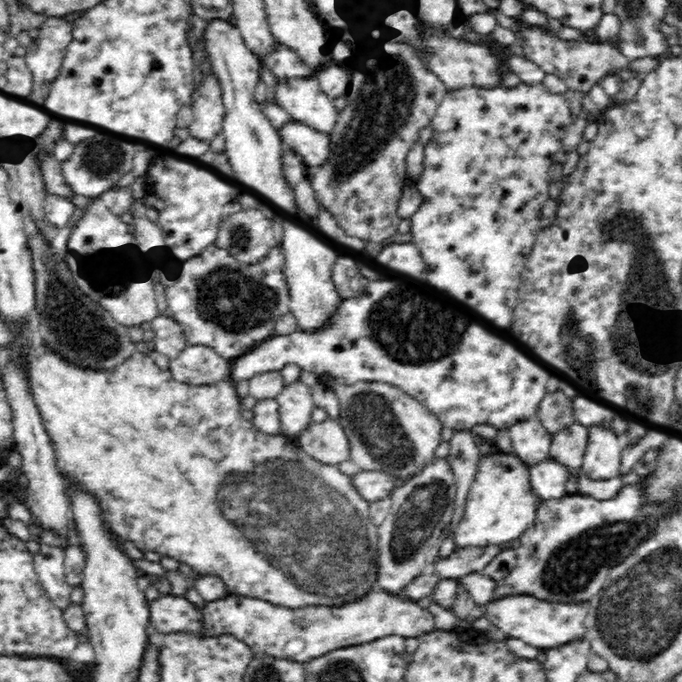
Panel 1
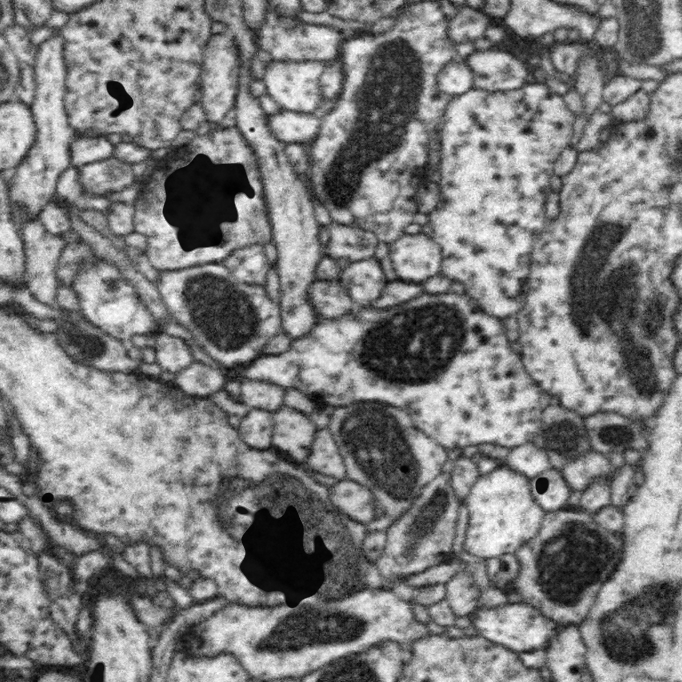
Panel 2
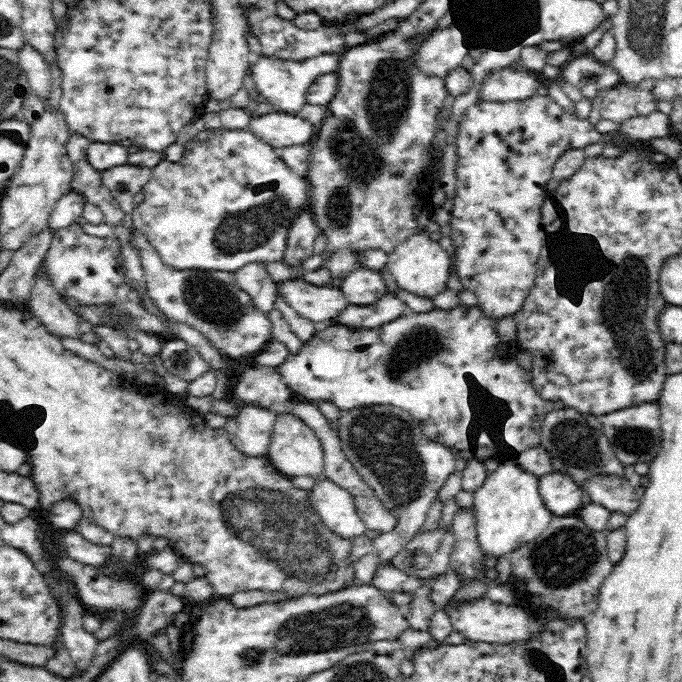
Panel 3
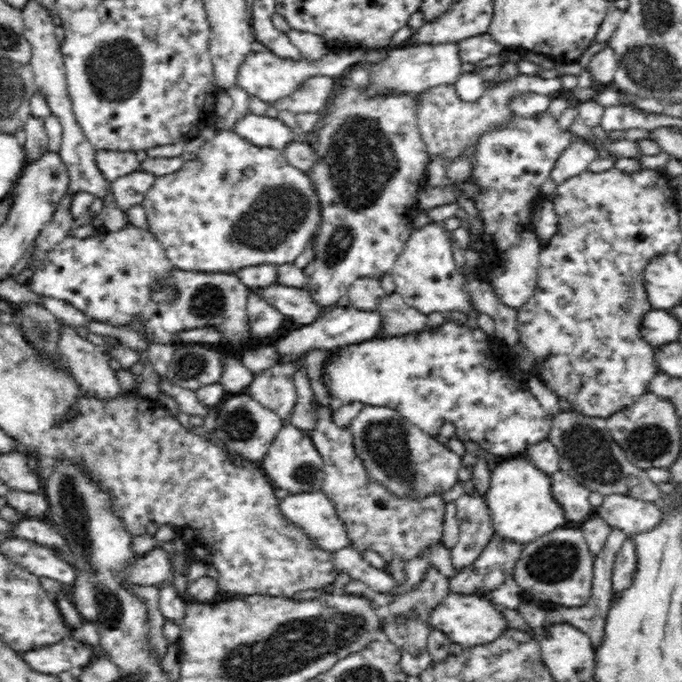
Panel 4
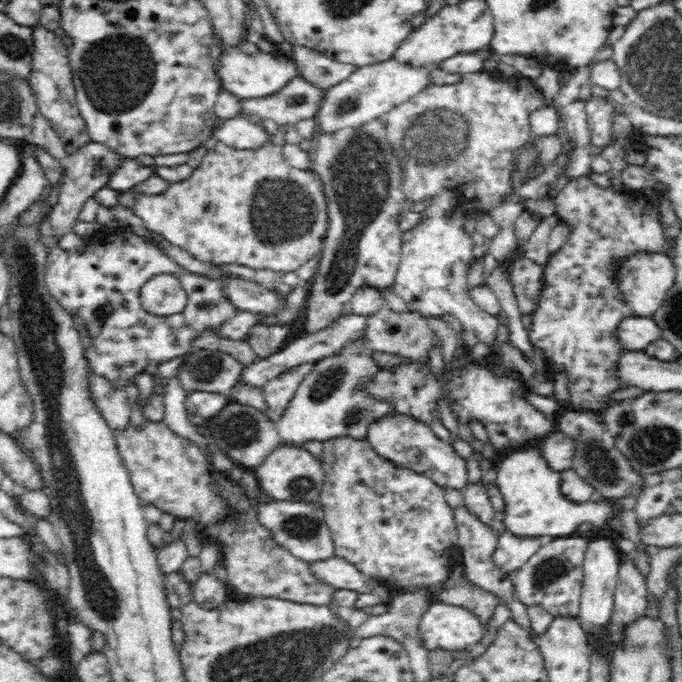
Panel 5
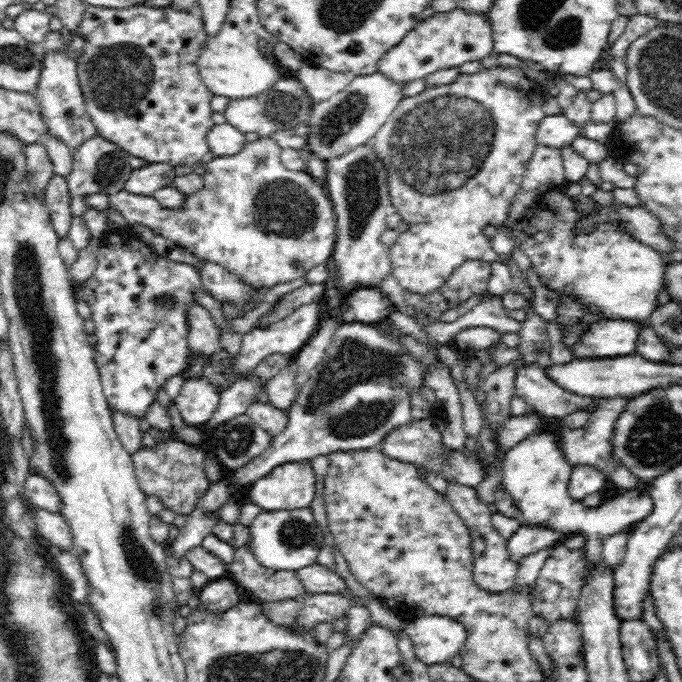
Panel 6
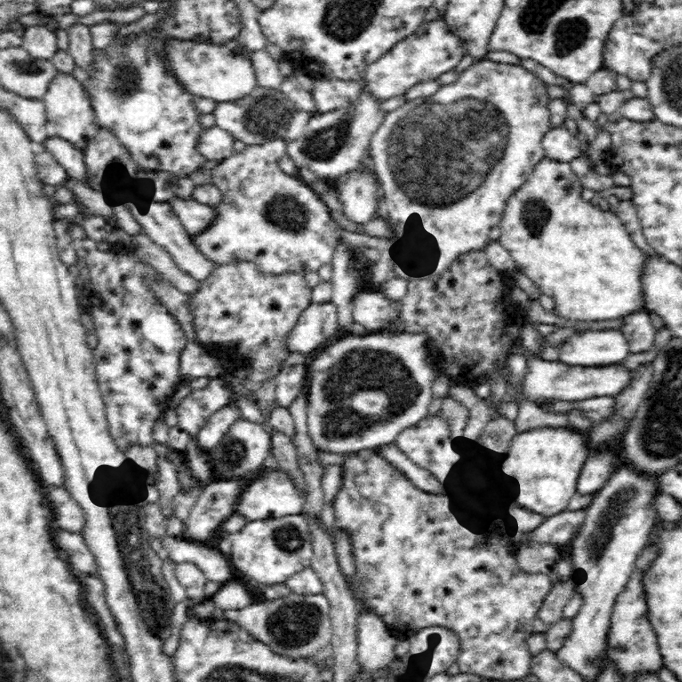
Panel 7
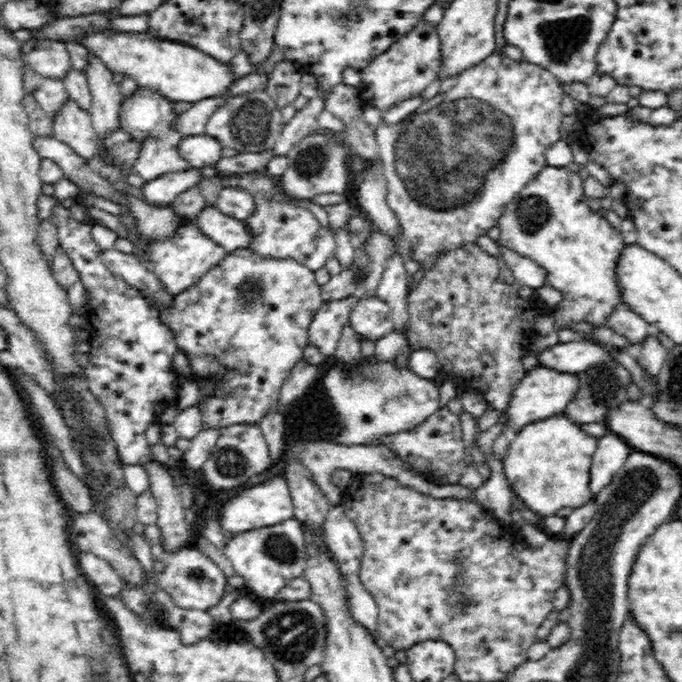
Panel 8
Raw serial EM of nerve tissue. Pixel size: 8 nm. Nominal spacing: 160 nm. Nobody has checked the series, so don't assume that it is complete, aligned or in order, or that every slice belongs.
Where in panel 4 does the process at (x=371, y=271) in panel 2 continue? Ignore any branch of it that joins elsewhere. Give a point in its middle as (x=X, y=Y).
(x=365, y=294)

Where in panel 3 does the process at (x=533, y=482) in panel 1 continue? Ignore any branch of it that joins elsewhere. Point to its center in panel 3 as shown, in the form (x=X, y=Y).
(x=562, y=494)

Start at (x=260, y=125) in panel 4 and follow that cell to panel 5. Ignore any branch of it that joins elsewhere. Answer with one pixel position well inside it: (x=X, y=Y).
(x=238, y=132)

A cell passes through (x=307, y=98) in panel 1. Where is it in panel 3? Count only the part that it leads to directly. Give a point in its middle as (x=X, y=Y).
(x=285, y=83)

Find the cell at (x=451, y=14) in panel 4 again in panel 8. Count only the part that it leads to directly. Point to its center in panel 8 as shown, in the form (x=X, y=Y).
(x=403, y=72)

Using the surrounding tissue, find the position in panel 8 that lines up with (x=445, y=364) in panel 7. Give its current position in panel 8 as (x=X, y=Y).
(x=445, y=364)

